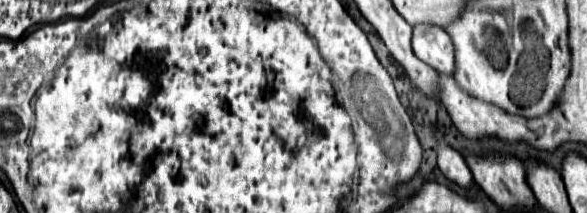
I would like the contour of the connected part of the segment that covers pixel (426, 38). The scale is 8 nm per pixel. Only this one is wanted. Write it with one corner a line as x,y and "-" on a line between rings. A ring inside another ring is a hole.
416,24
412,26
412,50
414,54
446,74
454,74
454,50
448,34
434,24

